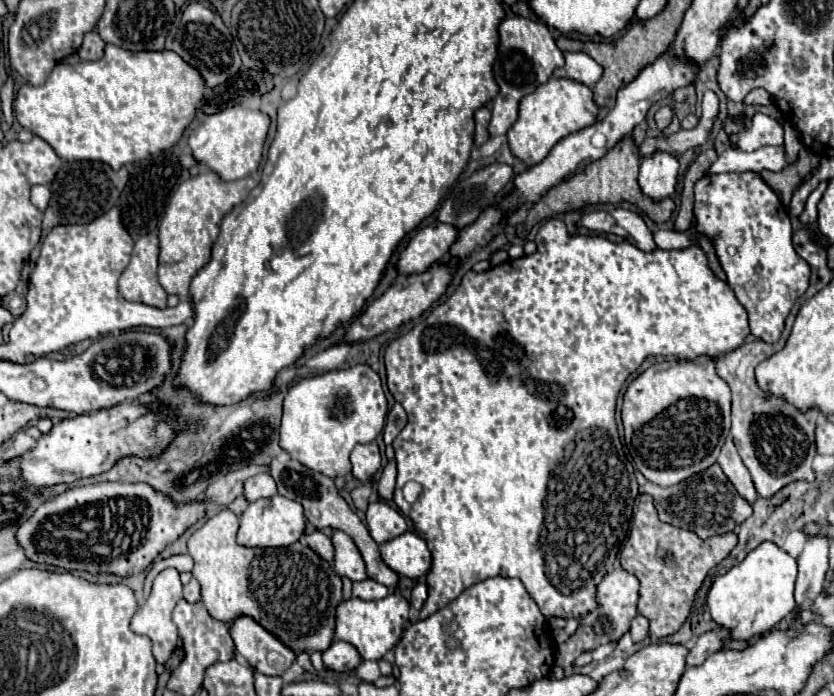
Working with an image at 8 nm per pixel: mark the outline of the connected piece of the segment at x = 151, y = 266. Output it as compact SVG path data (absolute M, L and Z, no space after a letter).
M146 234L138 238L132 250L132 260L120 276L120 294L130 302L142 302L148 306L164 308L166 292L156 278L158 268L158 238Z

